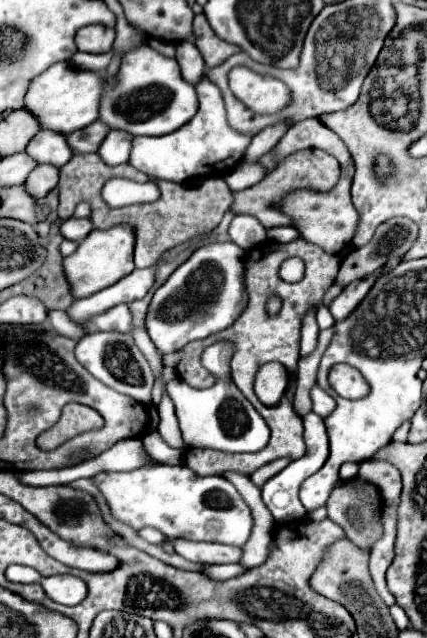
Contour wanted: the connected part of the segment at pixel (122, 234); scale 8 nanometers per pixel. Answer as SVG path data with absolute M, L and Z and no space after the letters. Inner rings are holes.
M129 223L123 225L115 225L109 229L93 229L77 247L77 251L69 257L65 257L63 267L65 267L65 275L71 283L71 291L77 299L81 297L89 297L113 283L117 283L121 277L129 275L135 267L133 267L133 243L135 243L135 235L133 235L133 227L129 227Z

